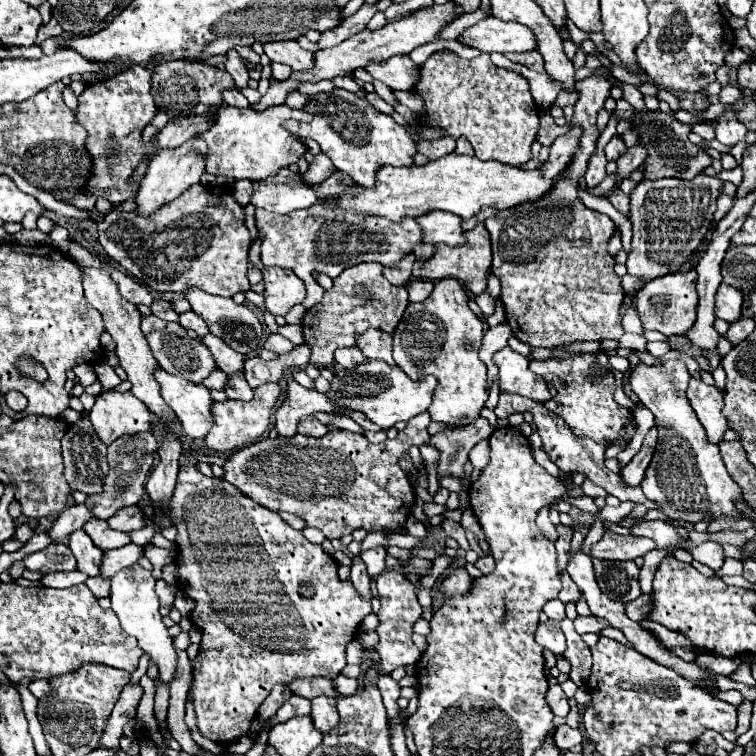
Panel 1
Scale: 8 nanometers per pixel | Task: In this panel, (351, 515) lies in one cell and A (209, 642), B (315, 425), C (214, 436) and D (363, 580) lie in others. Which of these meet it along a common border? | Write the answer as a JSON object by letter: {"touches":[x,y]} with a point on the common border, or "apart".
{"A":{"touches":[249,497]},"B":{"touches":[312,436]},"C":{"touches":[246,445]},"D":"apart"}

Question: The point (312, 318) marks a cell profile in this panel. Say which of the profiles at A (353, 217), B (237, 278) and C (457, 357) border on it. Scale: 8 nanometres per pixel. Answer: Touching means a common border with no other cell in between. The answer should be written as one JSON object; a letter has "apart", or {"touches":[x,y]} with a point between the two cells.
{"A":{"touches":[358,263]},"B":"apart","C":{"touches":[400,319]}}

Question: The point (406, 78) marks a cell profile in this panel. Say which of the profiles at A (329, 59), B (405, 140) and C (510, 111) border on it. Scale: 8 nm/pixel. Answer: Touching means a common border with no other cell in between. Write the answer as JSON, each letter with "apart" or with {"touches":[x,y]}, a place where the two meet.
{"A":{"touches":[387,60]},"B":"apart","C":{"touches":[419,78]}}

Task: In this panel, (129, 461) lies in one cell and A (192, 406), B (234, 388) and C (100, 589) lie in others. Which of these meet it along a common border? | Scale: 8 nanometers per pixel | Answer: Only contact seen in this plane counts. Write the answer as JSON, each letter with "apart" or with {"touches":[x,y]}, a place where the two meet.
{"A":"apart","B":"apart","C":"apart"}

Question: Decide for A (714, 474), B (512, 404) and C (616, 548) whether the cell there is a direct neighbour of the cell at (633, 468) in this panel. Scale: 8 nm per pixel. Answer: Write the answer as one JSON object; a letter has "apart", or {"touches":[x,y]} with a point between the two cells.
{"A":{"touches":[653,453]},"B":{"touches":[625,481]},"C":"apart"}

